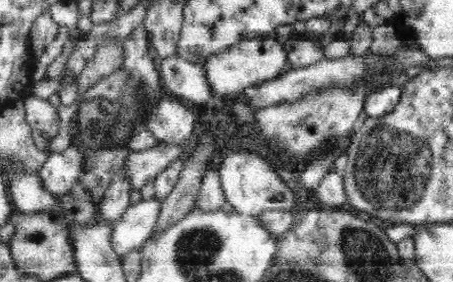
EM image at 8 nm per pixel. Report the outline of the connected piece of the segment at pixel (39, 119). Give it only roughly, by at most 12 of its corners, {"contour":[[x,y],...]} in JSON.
{"contour":[[36,95],[24,100],[26,121],[49,144],[60,127],[57,108]]}

